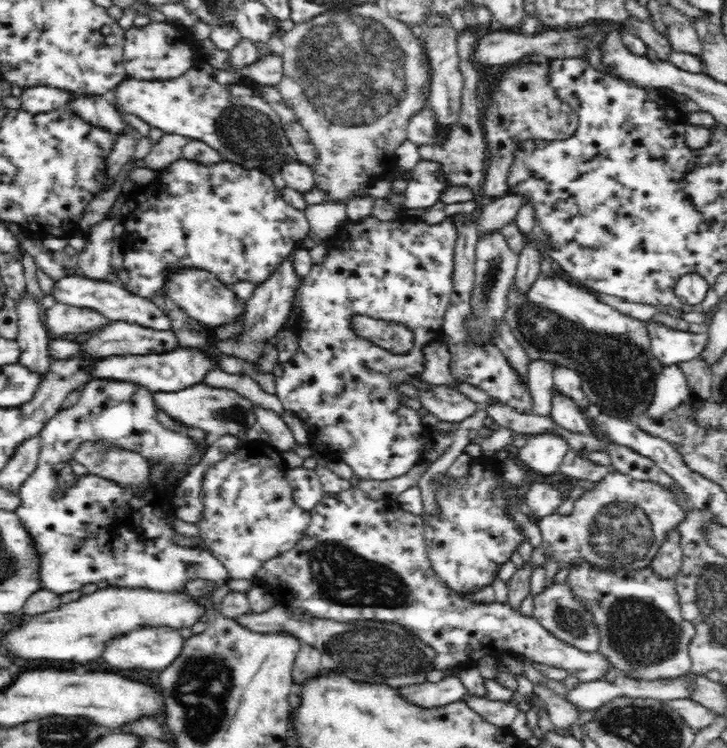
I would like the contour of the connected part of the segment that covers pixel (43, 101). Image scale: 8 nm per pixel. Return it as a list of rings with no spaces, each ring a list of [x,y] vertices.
[[[51,86],[24,87],[19,96],[21,108],[29,114],[43,113],[57,108],[66,108],[72,93],[66,90],[52,88]]]

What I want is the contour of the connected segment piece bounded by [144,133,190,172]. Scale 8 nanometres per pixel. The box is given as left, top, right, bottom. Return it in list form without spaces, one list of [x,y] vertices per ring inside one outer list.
[[[164,133],[158,144],[155,144],[151,152],[144,158],[146,168],[158,172],[168,168],[172,162],[181,160],[188,139],[190,138],[178,136],[176,133]]]

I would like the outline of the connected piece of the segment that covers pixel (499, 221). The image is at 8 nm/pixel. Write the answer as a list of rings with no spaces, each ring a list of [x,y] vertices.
[[[510,190],[503,196],[496,197],[483,207],[483,216],[477,221],[479,235],[494,230],[502,231],[506,226],[514,225],[519,208],[525,203],[525,195]]]

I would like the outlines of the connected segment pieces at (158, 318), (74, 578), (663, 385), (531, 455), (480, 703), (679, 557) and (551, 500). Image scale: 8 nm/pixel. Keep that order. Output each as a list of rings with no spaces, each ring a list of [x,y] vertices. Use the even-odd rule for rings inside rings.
[[[65,275],[54,282],[52,296],[54,296],[54,301],[64,305],[94,309],[111,321],[122,320],[154,330],[171,330],[171,320],[167,314],[164,314],[150,300],[132,295],[119,283],[96,282],[86,277],[82,278],[82,276]]]
[[[90,379],[80,388],[78,402],[58,411],[42,427],[39,434],[41,451],[36,468],[16,490],[20,500],[13,511],[21,520],[33,544],[37,556],[37,577],[43,588],[62,595],[80,590],[85,584],[97,584],[104,580],[114,588],[148,588],[158,592],[172,592],[184,590],[190,580],[202,578],[212,580],[220,586],[229,578],[224,563],[210,550],[199,545],[178,546],[172,542],[172,536],[177,533],[174,530],[174,522],[178,520],[176,510],[172,510],[174,490],[179,488],[180,482],[187,476],[191,459],[204,453],[204,450],[211,446],[213,438],[198,434],[196,438],[192,438],[191,434],[164,426],[163,422],[159,421],[158,410],[150,390],[145,386],[120,380]],[[86,442],[141,454],[149,464],[145,485],[125,487],[112,479],[89,473],[80,476],[76,474],[76,480],[70,488],[60,488],[58,466],[68,464],[74,459],[78,447]]]
[[[665,365],[658,375],[654,396],[642,415],[650,420],[662,418],[666,411],[676,408],[690,398],[684,373],[677,365]]]
[[[541,433],[530,438],[528,443],[512,456],[519,463],[522,462],[528,468],[527,470],[532,470],[533,474],[550,476],[559,472],[562,458],[568,450],[570,448],[562,437],[551,433]]]
[[[467,696],[463,702],[466,703],[468,709],[480,715],[484,720],[507,729],[518,714],[516,707],[508,703],[488,700],[483,696]]]
[[[678,526],[668,529],[664,540],[658,547],[659,551],[652,557],[650,564],[656,573],[660,573],[666,578],[674,577],[678,574],[683,563],[683,554],[680,548],[682,535]]]
[[[528,482],[524,492],[524,500],[530,510],[538,517],[556,512],[556,508],[564,502],[562,493],[547,483]]]

